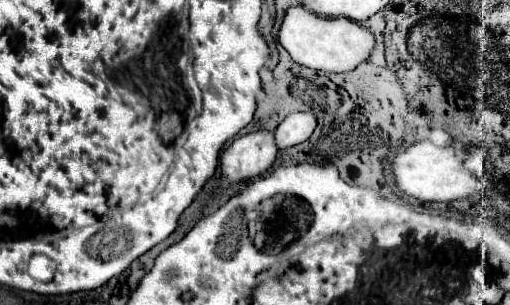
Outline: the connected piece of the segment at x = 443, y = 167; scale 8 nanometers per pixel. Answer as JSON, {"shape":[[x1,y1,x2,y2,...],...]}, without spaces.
{"shape":[[415,141,411,145,405,145,405,149,397,151,395,155,389,157,389,165,395,177,395,185,421,201,455,201,463,199,467,195,477,195,479,189,483,187,481,179,467,171,461,163,461,159,455,155,453,147,437,147,431,141]]}

